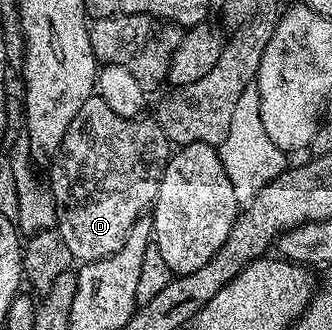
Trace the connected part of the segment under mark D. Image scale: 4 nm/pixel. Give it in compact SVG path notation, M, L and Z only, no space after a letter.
M99 94L82 102L82 110L74 114L74 122L70 122L66 138L62 138L62 146L50 165L50 191L57 210L56 228L73 261L89 264L122 250L134 222L155 205L158 186L168 165L170 141L157 120L144 119L114 114Z

